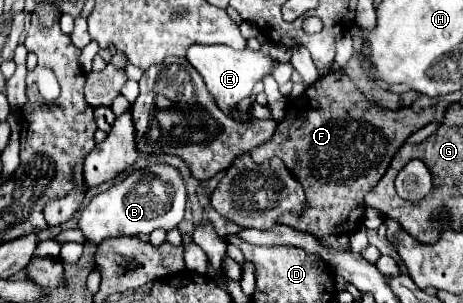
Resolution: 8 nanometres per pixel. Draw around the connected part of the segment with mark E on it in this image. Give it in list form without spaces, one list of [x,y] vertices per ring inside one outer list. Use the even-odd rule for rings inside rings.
[[[193,45],[189,47],[185,57],[201,73],[209,93],[215,97],[219,109],[227,117],[231,117],[231,113],[239,107],[239,103],[253,93],[253,87],[259,81],[263,81],[267,75],[273,73],[273,63],[275,63],[271,55],[263,55],[261,51],[251,51],[251,49],[237,51],[227,45],[209,45],[209,47]]]

